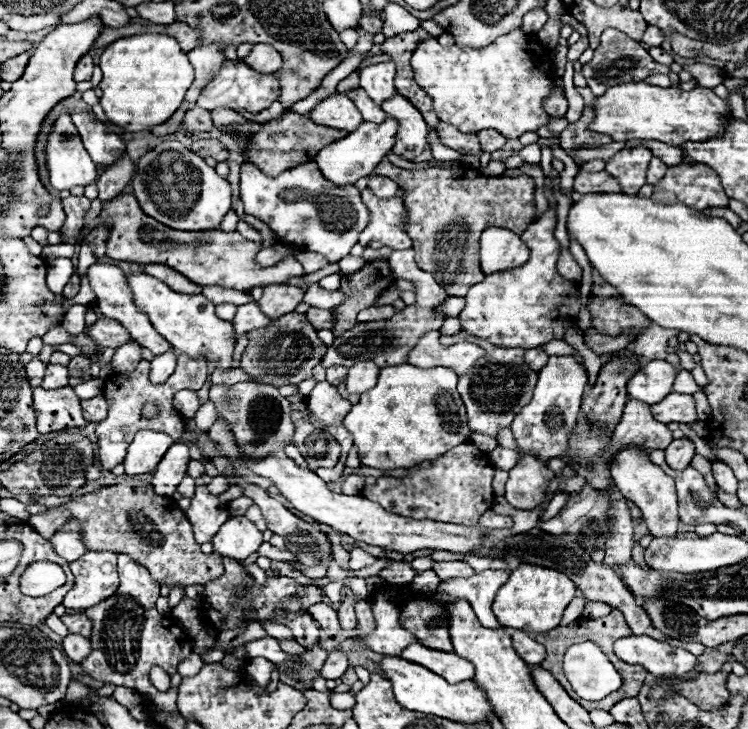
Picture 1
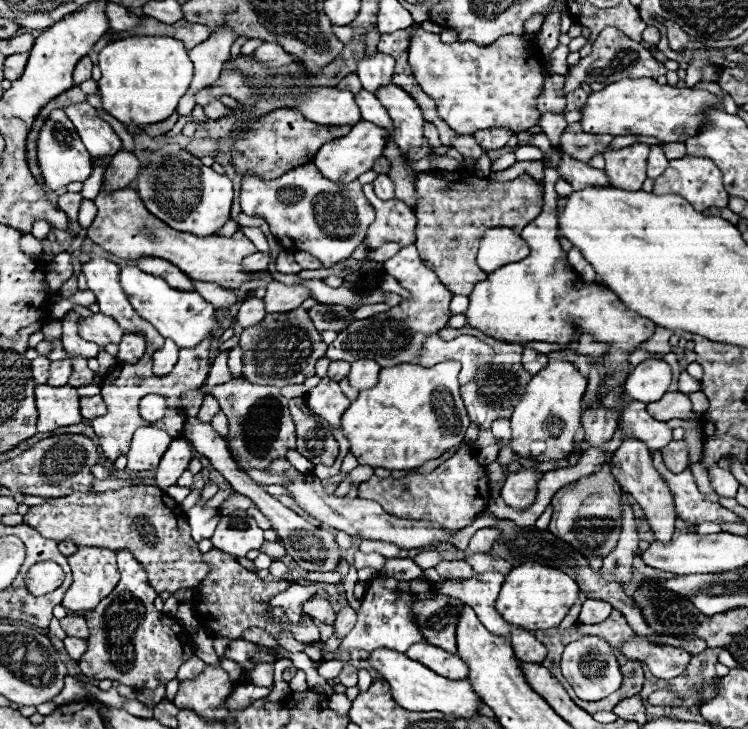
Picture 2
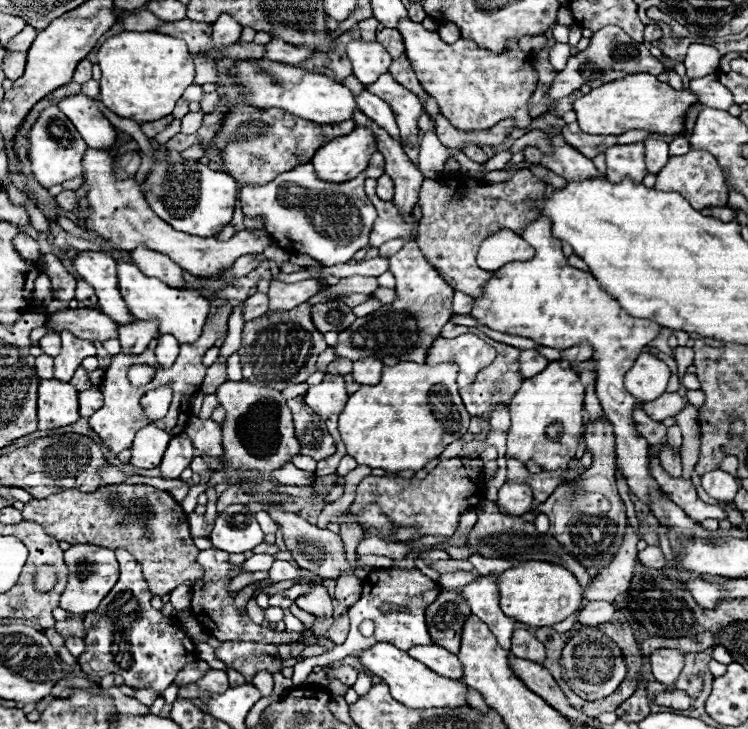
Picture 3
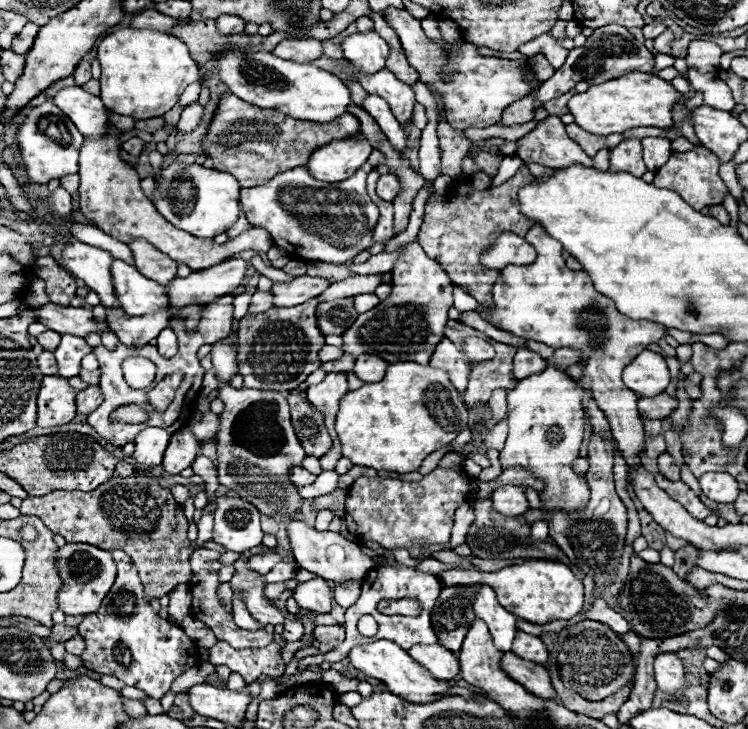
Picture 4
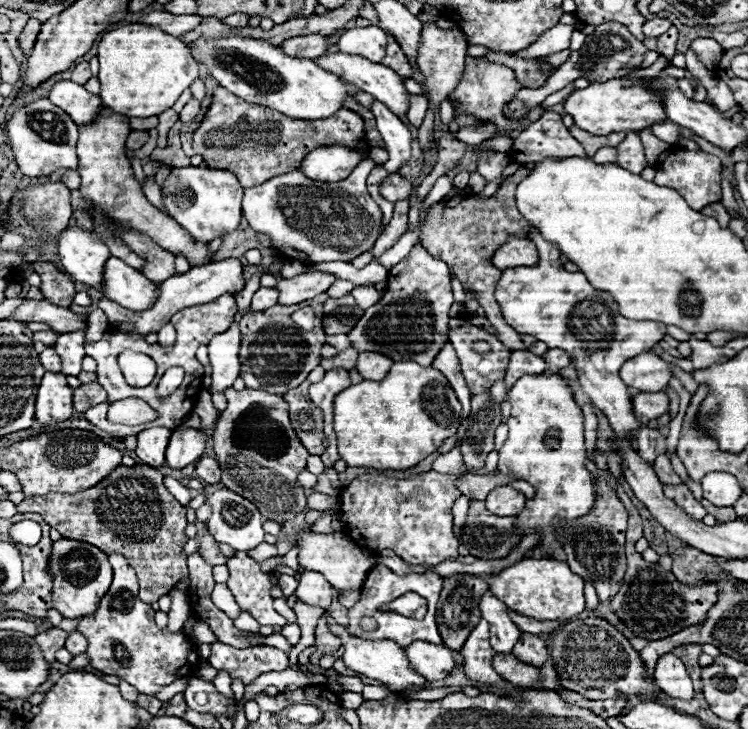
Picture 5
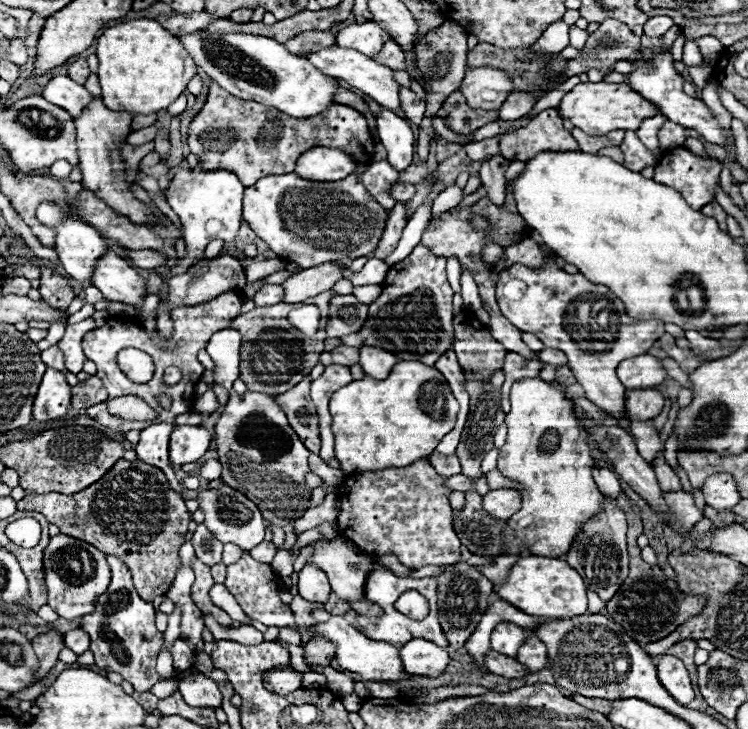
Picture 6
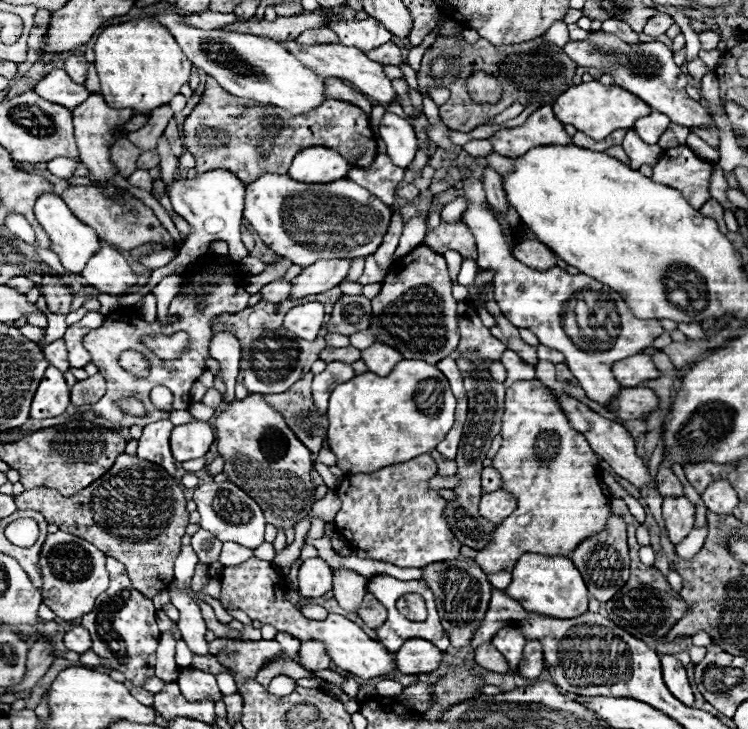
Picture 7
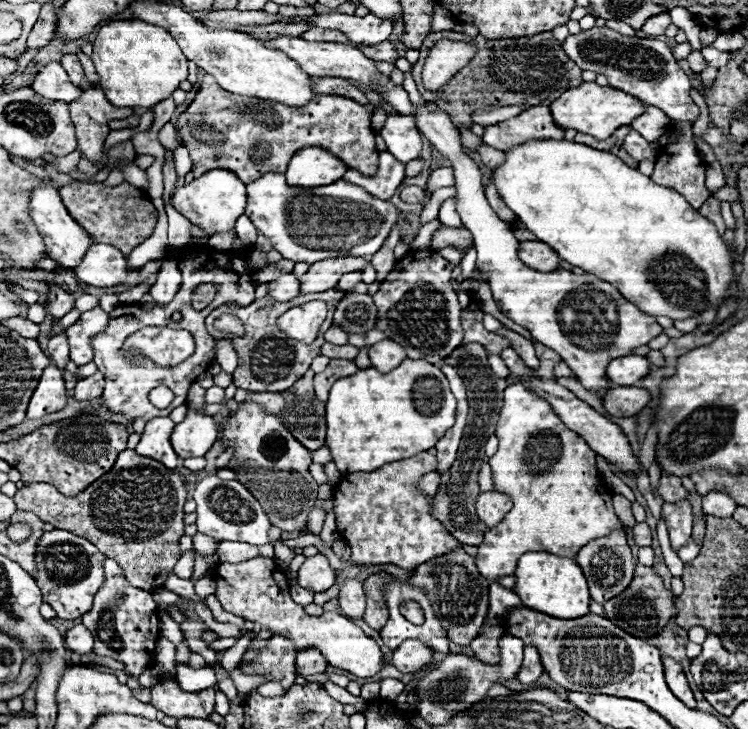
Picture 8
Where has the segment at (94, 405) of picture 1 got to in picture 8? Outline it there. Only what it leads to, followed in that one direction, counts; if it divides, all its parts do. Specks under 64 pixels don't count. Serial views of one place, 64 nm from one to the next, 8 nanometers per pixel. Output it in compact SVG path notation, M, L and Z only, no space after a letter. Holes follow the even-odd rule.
M96 372L88 378L78 380L76 388L72 390L72 396L76 400L94 400L94 398L102 396L102 390L104 390L104 376L100 372Z

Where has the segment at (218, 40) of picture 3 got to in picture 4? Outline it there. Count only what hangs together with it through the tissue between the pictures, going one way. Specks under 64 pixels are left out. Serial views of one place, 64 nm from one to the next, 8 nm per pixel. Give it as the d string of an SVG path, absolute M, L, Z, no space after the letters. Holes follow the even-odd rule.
M220 16L216 20L216 24L218 24L222 34L238 34L238 32L244 30L246 22L242 18L238 18L238 16Z

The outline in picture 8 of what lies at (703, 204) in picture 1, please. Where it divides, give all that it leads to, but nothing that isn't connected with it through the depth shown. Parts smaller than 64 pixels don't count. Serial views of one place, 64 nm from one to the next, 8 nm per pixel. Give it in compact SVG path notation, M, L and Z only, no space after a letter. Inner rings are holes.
M672 122L670 124L672 130L678 130L680 132L680 138L672 144L666 144L658 150L658 156L656 156L656 166L654 166L654 174L650 176L656 184L660 186L666 186L666 188L672 188L676 192L680 192L692 208L700 208L710 192L706 190L704 186L704 172L706 172L706 162L700 158L698 150L696 150L696 144L694 144L694 134L692 134L692 124L690 122Z

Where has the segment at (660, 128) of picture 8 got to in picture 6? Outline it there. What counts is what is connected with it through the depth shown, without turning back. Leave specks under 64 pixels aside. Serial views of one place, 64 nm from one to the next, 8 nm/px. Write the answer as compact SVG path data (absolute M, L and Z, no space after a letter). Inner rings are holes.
M656 114L652 118L644 118L642 120L642 124L636 130L636 134L642 140L642 144L646 144L646 148L650 148L650 150L660 148L660 144L658 144L658 130L664 126L664 122L666 122L666 116L662 116L662 114Z

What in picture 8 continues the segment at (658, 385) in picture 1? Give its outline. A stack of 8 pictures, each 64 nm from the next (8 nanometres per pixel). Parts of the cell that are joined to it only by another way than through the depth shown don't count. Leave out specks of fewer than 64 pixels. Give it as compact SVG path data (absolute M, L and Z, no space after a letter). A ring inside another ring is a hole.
M622 356L606 366L606 376L612 386L634 386L648 370L650 364L644 356Z

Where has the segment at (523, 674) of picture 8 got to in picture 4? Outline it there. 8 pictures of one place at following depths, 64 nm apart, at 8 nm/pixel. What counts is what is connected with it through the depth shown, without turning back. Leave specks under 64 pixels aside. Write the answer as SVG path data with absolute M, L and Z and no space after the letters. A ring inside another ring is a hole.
M518 630L518 636L514 640L512 654L520 656L524 660L536 662L536 664L546 664L546 660L548 660L548 650L546 650L544 642L538 636L526 634L522 630Z

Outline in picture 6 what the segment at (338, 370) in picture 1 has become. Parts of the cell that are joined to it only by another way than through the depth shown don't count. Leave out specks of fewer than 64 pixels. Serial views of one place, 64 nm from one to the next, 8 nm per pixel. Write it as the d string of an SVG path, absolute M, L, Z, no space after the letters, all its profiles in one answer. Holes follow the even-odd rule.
M340 346L340 348L334 348L332 352L322 352L320 354L320 362L322 364L346 364L346 366L352 366L352 364L358 364L358 348L352 348L352 346Z

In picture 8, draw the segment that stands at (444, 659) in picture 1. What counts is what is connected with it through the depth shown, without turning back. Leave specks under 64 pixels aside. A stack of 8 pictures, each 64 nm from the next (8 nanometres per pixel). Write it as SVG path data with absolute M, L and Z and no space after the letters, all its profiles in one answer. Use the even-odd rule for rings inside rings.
M406 640L404 644L400 644L394 654L392 654L392 664L400 670L400 672L416 672L422 670L426 666L432 664L432 650L418 642L418 640Z

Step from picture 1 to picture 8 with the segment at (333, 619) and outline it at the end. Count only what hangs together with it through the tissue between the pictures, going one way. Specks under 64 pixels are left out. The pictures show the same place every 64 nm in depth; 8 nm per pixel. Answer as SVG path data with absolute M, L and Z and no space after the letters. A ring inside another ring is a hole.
M322 554L306 558L298 570L298 584L312 592L326 592L334 584L334 578L336 574Z

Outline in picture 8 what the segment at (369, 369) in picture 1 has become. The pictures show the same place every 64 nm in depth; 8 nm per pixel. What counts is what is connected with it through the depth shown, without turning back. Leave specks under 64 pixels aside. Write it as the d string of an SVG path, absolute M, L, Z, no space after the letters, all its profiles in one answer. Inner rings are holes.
M382 340L370 346L370 362L374 368L382 372L390 372L390 368L396 368L404 358L406 358L404 346L394 340Z

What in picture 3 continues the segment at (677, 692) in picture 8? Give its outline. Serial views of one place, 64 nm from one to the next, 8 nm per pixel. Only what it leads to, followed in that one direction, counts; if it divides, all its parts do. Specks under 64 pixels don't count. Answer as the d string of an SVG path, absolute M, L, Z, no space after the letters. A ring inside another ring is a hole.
M656 650L650 656L652 674L660 684L676 684L682 666L684 666L684 652L680 650Z

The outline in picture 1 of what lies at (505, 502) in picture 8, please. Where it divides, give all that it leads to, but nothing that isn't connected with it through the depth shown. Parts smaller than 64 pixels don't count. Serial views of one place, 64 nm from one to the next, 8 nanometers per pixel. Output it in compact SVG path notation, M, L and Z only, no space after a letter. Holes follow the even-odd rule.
M520 452L520 462L510 470L504 498L520 510L536 508L544 500L552 476L554 472L546 468L544 460Z

